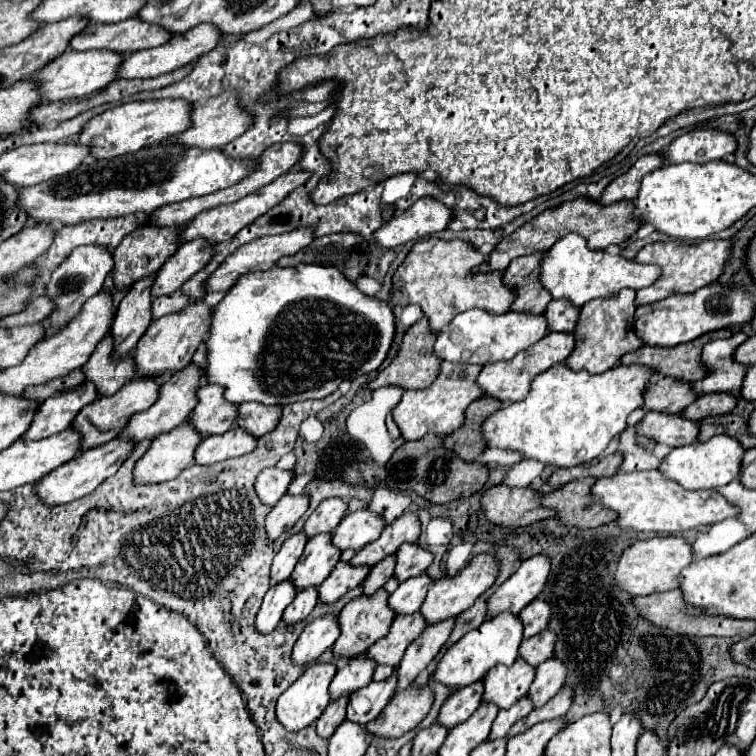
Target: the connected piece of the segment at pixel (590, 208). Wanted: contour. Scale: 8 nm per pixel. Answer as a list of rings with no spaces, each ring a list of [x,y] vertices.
[[[578,198],[572,202],[564,202],[558,208],[548,208],[542,214],[538,214],[534,220],[526,222],[524,226],[520,226],[516,232],[512,232],[510,236],[506,236],[492,252],[488,262],[480,264],[474,268],[474,272],[494,272],[494,270],[504,270],[512,258],[518,256],[528,256],[534,252],[542,252],[546,248],[550,248],[556,240],[560,240],[562,236],[574,232],[580,234],[588,240],[588,246],[592,250],[604,250],[610,244],[622,244],[626,238],[630,238],[640,224],[634,224],[634,220],[630,220],[630,212],[632,212],[632,202],[618,202],[618,204],[610,204],[610,206],[600,206],[598,202],[592,202],[588,198]]]

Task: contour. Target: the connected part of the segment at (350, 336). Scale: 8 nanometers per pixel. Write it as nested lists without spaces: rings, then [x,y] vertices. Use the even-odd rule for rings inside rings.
[[[298,264],[292,268],[270,268],[266,272],[248,272],[242,274],[236,284],[226,292],[226,296],[212,308],[210,314],[210,334],[206,336],[206,378],[210,384],[218,384],[224,388],[224,398],[232,404],[240,402],[260,402],[266,406],[286,406],[300,400],[310,398],[326,398],[332,394],[342,380],[354,380],[360,374],[374,372],[382,360],[386,358],[390,344],[394,338],[394,314],[390,304],[364,296],[350,280],[342,276],[342,272],[334,266],[320,266],[320,264]]]

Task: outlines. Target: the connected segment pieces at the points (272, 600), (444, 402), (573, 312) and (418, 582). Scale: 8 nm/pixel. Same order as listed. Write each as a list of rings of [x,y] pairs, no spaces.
[[[290,582],[270,586],[270,590],[266,592],[262,606],[256,614],[256,630],[260,634],[272,632],[278,626],[286,606],[294,600],[294,596],[296,596],[296,592],[294,592],[294,586]]]
[[[442,362],[436,380],[424,390],[406,390],[402,400],[394,406],[392,416],[400,428],[404,440],[420,440],[426,434],[448,436],[462,424],[466,406],[482,396],[482,390],[474,386],[478,376],[478,364],[446,364]]]
[[[552,300],[544,312],[550,332],[572,332],[578,320],[578,308],[566,304],[566,300]]]
[[[420,574],[416,578],[410,578],[410,580],[400,582],[400,586],[396,588],[396,592],[390,594],[388,606],[398,616],[418,612],[418,608],[422,606],[424,598],[426,598],[426,592],[428,592],[430,584],[432,584],[432,580],[426,574]]]

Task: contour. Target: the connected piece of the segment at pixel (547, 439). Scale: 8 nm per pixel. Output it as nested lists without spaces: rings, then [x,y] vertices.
[[[564,364],[552,366],[532,380],[524,400],[510,402],[488,416],[482,424],[486,448],[512,450],[552,468],[590,462],[626,428],[628,414],[642,406],[642,390],[652,374],[646,366],[616,366],[598,376],[586,370],[574,372]]]

